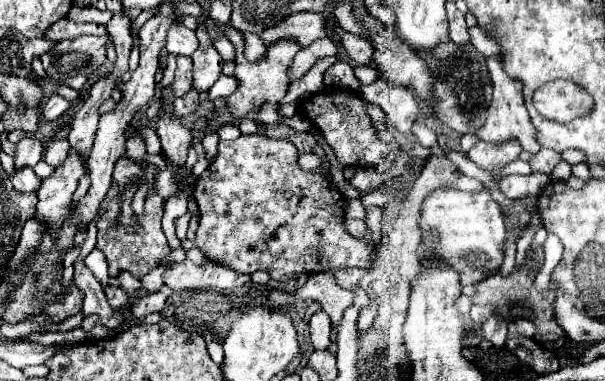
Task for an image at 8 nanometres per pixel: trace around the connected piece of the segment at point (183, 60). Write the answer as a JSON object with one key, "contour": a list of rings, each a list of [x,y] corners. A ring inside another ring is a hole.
{"contour":[[[178,55],[178,67],[176,67],[176,79],[172,83],[174,97],[182,97],[192,89],[192,59],[186,55]]]}

